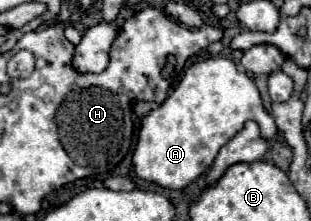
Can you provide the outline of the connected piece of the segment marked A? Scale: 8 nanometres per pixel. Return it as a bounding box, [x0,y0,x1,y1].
[132,58,276,190]

